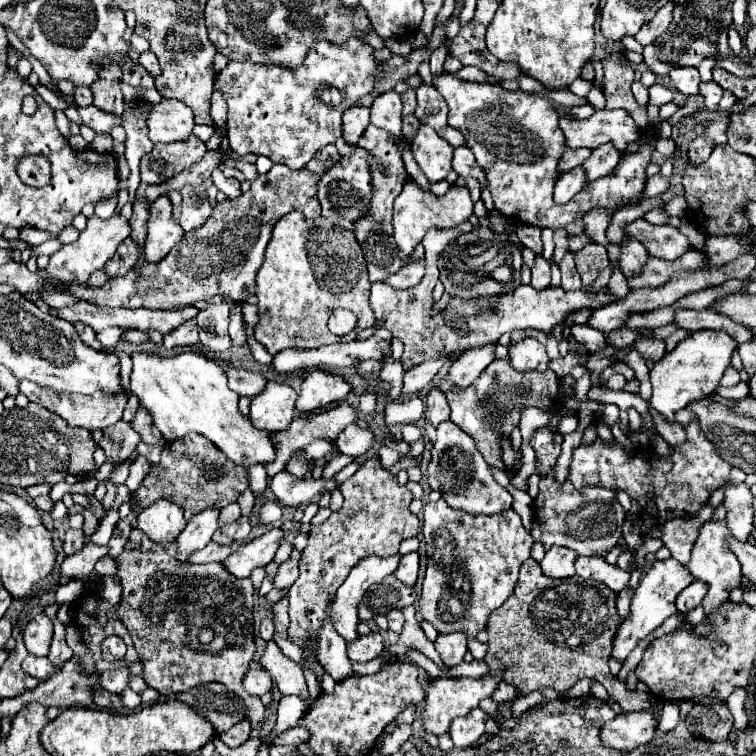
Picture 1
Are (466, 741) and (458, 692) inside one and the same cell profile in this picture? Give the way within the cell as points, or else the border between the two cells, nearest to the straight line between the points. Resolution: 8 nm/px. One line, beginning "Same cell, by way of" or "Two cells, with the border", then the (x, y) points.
Two cells, with the border (447, 732), (450, 727), (450, 722), (453, 722), (454, 718), (469, 717), (469, 713), (472, 710), (479, 708)

